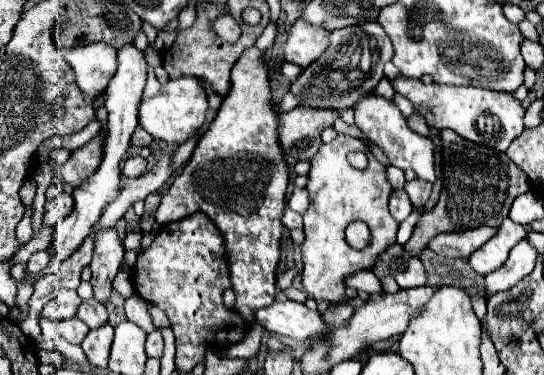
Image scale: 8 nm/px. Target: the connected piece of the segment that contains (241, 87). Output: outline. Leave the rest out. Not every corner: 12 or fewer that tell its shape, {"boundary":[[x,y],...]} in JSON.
{"boundary":[[256,47],[160,225],[206,213],[234,311],[276,293],[288,165]]}

